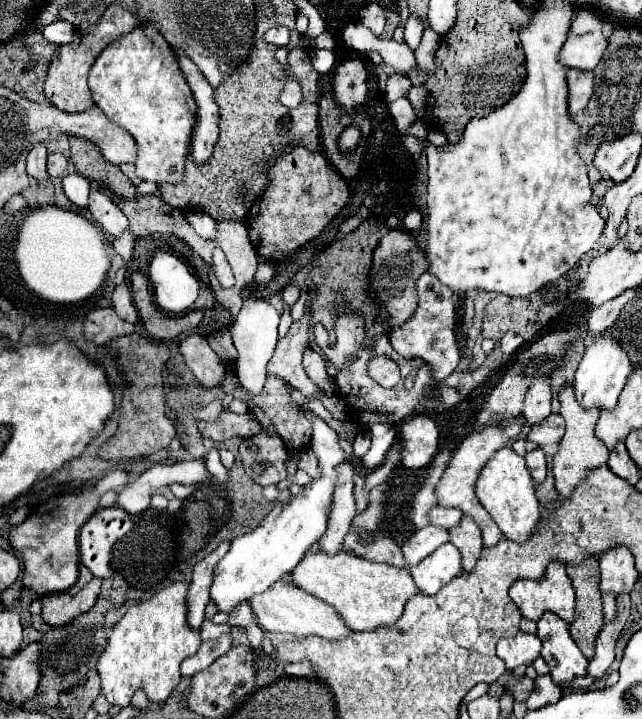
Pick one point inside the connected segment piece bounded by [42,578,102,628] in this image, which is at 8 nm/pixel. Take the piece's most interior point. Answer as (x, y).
(57, 609)

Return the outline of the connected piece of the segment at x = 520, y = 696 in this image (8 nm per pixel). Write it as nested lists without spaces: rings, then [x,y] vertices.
[[[512,676],[510,682],[508,682],[508,690],[512,692],[512,696],[514,696],[516,702],[526,702],[528,694],[532,692],[532,688],[534,688],[534,680],[530,680],[528,676],[524,676],[524,678],[520,678],[520,680],[516,680],[516,678]]]

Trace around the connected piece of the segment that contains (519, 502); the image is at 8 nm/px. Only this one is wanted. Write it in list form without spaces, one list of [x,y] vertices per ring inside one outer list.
[[[508,446],[500,448],[482,468],[476,484],[476,496],[508,540],[526,542],[536,532],[540,522],[540,502],[536,498],[536,482],[524,458],[518,456],[512,448]]]

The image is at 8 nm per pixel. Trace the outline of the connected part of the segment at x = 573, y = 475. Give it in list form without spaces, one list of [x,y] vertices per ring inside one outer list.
[[[564,386],[558,394],[560,398],[560,414],[562,418],[566,420],[566,434],[560,442],[560,448],[558,452],[554,454],[554,460],[552,460],[552,470],[554,470],[554,478],[556,478],[556,490],[562,498],[570,498],[572,492],[576,490],[576,486],[580,486],[580,482],[584,482],[584,478],[588,476],[590,470],[602,466],[608,462],[608,450],[606,446],[596,438],[594,434],[594,426],[596,426],[596,420],[598,420],[598,410],[586,410],[578,404],[578,400],[574,398],[574,390],[570,386]]]

